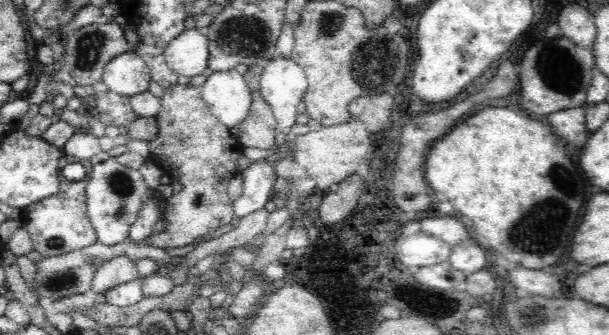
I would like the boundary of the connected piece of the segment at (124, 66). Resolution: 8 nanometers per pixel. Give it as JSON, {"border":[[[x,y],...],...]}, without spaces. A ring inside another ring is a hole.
{"border":[[[132,51],[109,59],[103,71],[102,81],[107,89],[119,95],[132,96],[147,91],[152,81],[147,64]]]}

